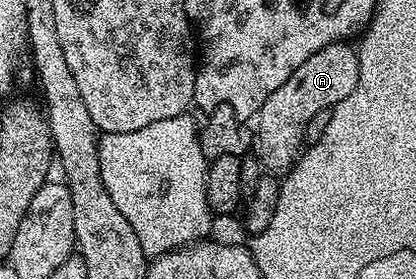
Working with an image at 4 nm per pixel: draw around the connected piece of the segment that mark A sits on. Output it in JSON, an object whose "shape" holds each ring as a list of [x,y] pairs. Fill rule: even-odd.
{"shape":[[[335,42],[310,56],[282,84],[282,88],[270,92],[266,104],[254,119],[254,153],[261,167],[273,176],[283,175],[292,169],[305,145],[306,124],[318,112],[331,110],[358,84],[360,55],[355,45],[348,42]],[[256,125],[256,126],[255,126]]]}

